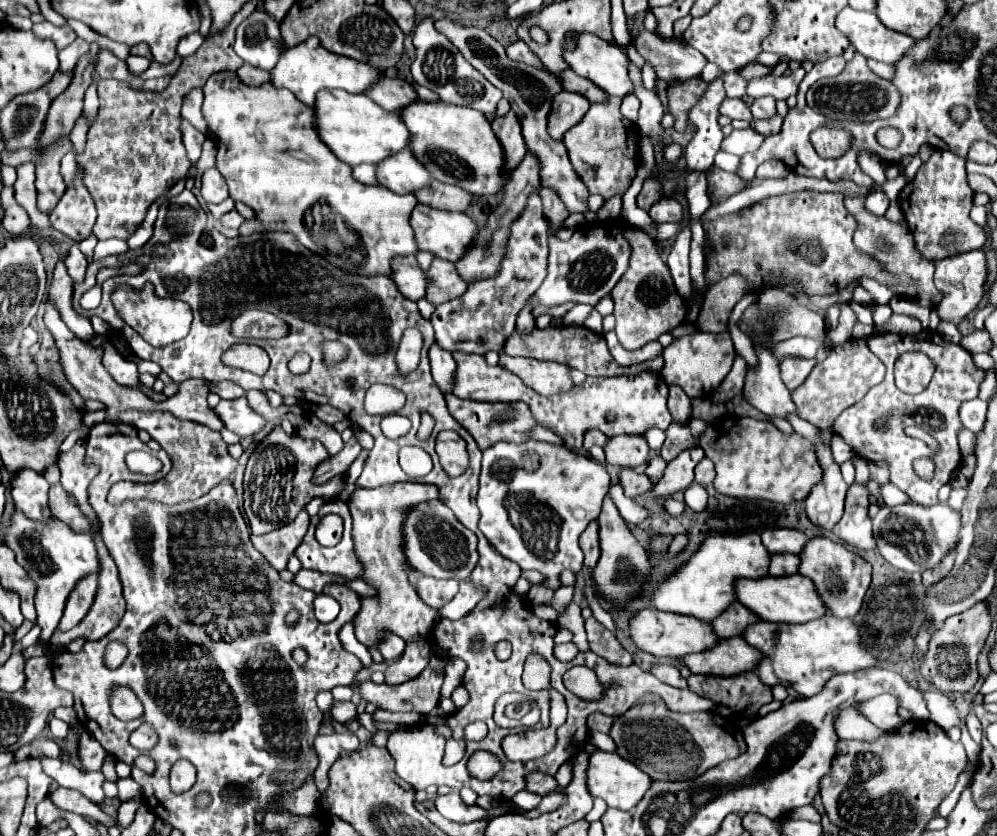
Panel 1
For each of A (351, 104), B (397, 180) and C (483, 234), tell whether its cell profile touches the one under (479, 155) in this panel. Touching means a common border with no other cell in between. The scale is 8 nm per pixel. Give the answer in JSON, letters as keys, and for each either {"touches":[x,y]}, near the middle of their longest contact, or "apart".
{"A":{"touches":[405,127]},"B":{"touches":[420,163]},"C":{"touches":[506,183]}}

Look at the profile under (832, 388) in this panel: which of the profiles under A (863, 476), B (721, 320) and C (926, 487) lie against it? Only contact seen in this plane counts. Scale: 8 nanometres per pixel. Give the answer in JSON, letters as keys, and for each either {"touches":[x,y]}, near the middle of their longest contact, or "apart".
{"A":"apart","B":"apart","C":{"touches":[870,387]}}

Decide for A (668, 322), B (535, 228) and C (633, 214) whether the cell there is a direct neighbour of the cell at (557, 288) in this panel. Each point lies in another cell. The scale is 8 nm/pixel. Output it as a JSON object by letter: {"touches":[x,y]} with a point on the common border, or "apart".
{"A":{"touches":[628,261]},"B":{"touches":[546,267]},"C":{"touches":[627,220]}}

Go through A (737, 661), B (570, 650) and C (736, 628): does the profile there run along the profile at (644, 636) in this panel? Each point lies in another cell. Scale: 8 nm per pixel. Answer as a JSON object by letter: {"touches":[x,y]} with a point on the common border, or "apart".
{"A":{"touches":[699,651]},"B":"apart","C":{"touches":[713,630]}}

